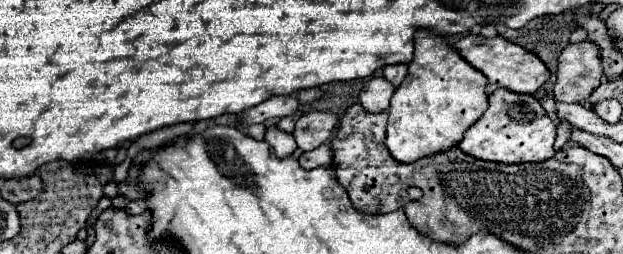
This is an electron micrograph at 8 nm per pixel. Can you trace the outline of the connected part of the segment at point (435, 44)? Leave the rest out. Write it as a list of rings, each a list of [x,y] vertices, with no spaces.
[[[416,30],[414,36],[414,58],[408,64],[408,74],[402,80],[402,84],[396,88],[390,108],[388,108],[388,128],[386,128],[386,146],[390,154],[400,162],[412,162],[420,156],[430,156],[430,152],[442,152],[452,146],[456,146],[466,128],[472,126],[488,108],[488,96],[484,92],[488,80],[484,80],[482,72],[476,72],[462,56],[458,56],[458,50],[446,42],[444,36],[432,32],[432,30]]]

